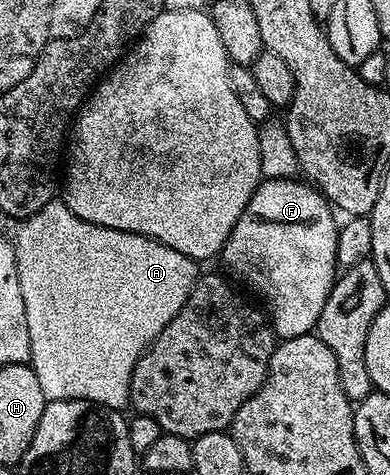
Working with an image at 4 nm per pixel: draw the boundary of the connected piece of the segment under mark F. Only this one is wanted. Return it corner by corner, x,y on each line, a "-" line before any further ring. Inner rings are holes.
288,178
259,182
220,255
227,268
259,298
279,339
304,336
317,327
340,270
335,211
321,190
305,185

